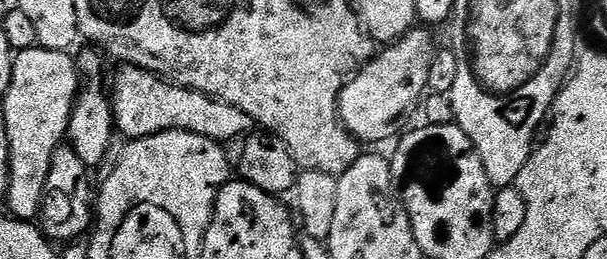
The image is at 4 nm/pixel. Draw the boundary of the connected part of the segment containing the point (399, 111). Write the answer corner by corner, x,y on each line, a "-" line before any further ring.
412,29
394,43
384,46
370,63
360,66
358,72
343,84
343,92
339,94
339,119
347,131
364,144
383,143
391,138
394,140
408,126
406,123
414,117
415,110
420,110
428,94
429,65
433,65
433,57
437,50
437,44
431,40
427,31
430,30

